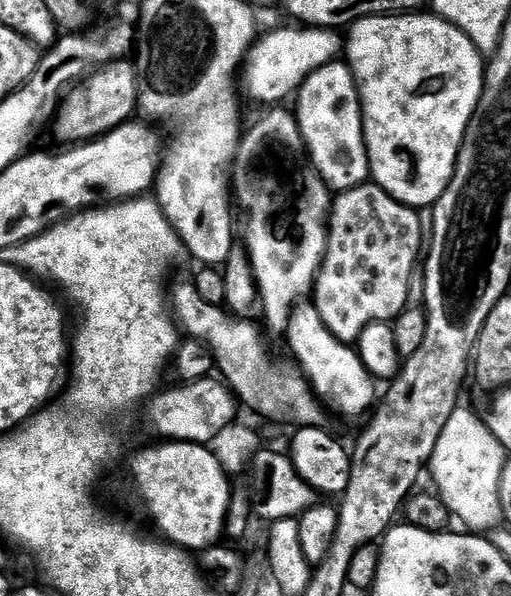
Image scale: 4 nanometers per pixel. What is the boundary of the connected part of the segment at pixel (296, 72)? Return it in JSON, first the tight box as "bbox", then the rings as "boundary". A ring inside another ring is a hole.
{"bbox":[245,27,336,105],"boundary":[[[287,27],[284,31],[271,31],[267,36],[256,38],[252,48],[247,52],[245,75],[247,87],[255,99],[267,105],[279,105],[283,98],[294,96],[303,80],[308,79],[319,67],[336,58],[336,32],[331,29],[299,29],[294,31]]]}

